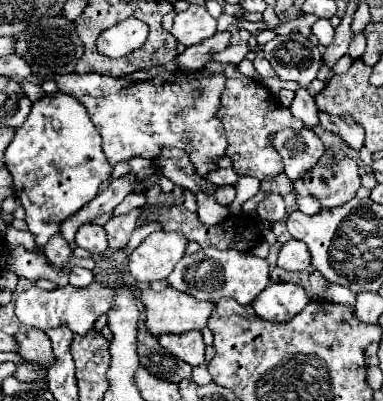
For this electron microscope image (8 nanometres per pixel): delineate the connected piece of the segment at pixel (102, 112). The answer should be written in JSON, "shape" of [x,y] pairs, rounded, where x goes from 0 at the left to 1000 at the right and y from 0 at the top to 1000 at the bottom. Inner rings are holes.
{"shape":[[[420,177],[389,202],[352,202],[337,192],[274,192],[264,182],[175,182],[170,192],[138,192],[149,217],[211,252],[269,342],[269,382],[285,411],[305,411],[316,401],[342,401],[347,392],[373,392],[405,401],[420,387],[426,367],[462,367],[478,372],[499,406],[509,411],[509,431],[540,441],[546,431],[567,426],[567,401],[587,387],[593,342],[577,322],[577,302],[567,302],[567,262],[577,262],[577,222],[587,222],[587,192],[561,182],[556,192],[535,192],[535,182],[493,177],[493,182],[457,182],[457,177]],[[420,192],[462,192],[462,202],[441,202],[441,212],[420,212]]]}

